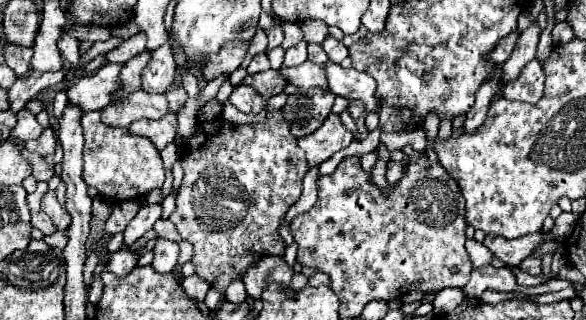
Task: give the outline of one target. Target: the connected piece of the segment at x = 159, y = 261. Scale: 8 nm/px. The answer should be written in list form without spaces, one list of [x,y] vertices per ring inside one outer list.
[[[157,237],[153,253],[155,253],[155,257],[153,257],[151,267],[157,273],[171,273],[171,271],[175,271],[177,257],[179,257],[179,245],[175,245],[175,241],[167,241],[163,237]]]

